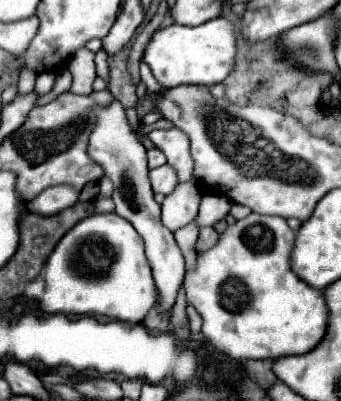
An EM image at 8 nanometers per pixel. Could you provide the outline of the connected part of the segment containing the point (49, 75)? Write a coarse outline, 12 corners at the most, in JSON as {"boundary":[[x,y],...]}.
{"boundary":[[45,71],[37,77],[34,90],[39,95],[53,89],[56,74]]}

